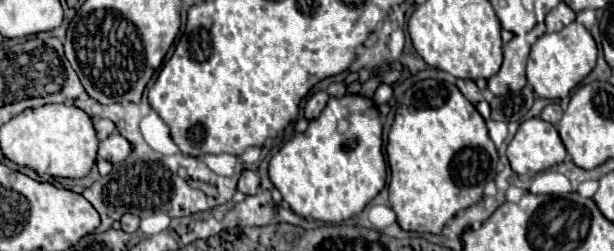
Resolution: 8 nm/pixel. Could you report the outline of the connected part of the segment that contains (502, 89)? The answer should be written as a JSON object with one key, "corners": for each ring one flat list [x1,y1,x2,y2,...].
{"corners":[[544,22,538,23,535,29,531,29,525,35,515,35,507,45,503,45,503,65,499,73,495,73,489,79,489,91,493,95,505,95,513,93,525,87,527,77,525,77,525,63,529,59,529,51,533,41,546,32]]}

